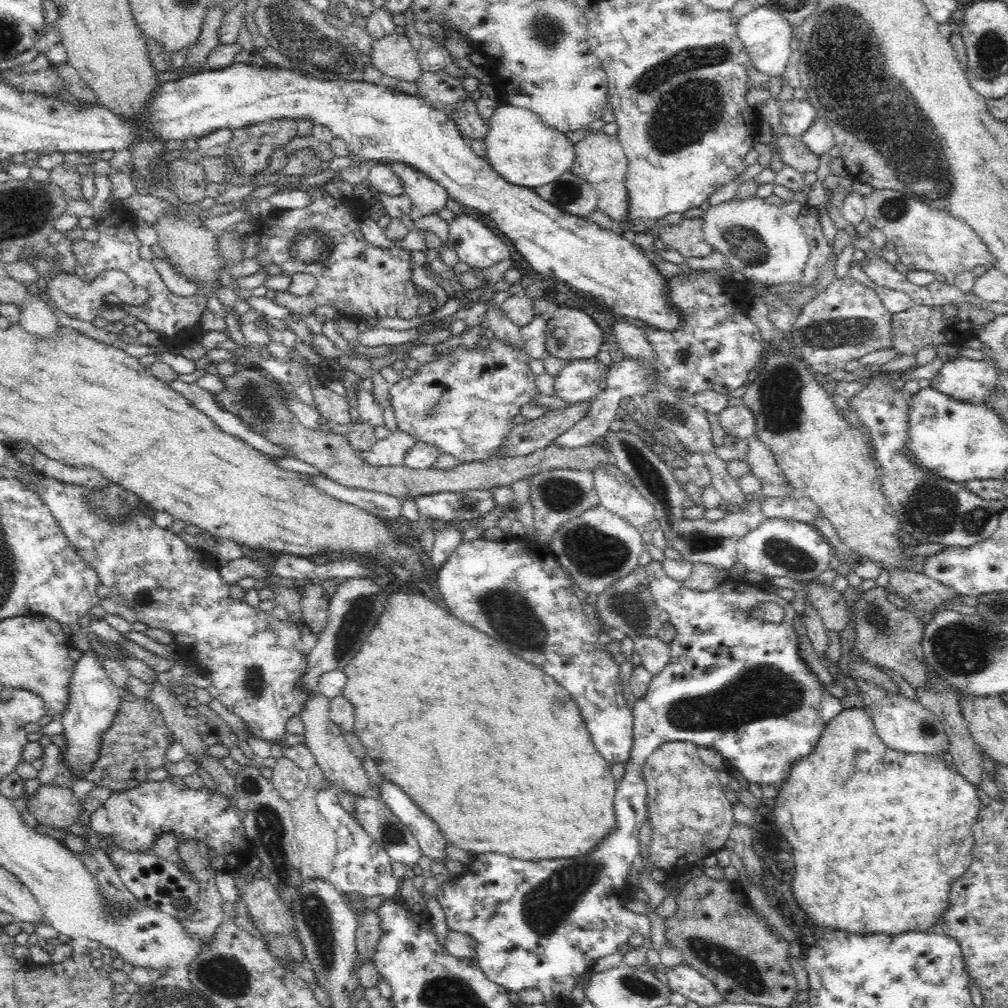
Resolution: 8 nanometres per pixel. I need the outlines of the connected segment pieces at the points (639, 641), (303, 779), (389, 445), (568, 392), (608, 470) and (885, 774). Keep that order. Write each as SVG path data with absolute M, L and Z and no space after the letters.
M634 635L634 650L641 656L641 664L654 676L659 673L667 664L670 658L670 645L658 637L647 637Z
M278 758L276 766L272 768L273 786L288 802L296 800L309 784L309 777L306 771L300 769L293 761L288 758Z
M398 429L386 439L376 441L370 450L358 451L357 454L370 466L402 464L404 455L414 446L416 441L413 436Z
M576 359L564 362L564 368L555 377L555 396L559 396L565 403L583 403L587 405L594 400L601 391L598 384L604 379L604 368L597 359Z
M600 464L592 474L600 506L645 534L644 528L655 519L654 506L640 494L628 475L615 464Z
M866 708L844 709L828 722L820 740L810 756L792 764L788 780L777 788L774 798L773 823L786 837L794 854L794 880L792 892L798 906L808 914L810 920L824 930L843 930L853 933L880 933L890 936L903 932L933 930L938 918L946 912L952 880L962 876L972 862L974 837L972 824L983 807L978 798L976 786L966 781L958 770L949 753L936 755L908 754L888 749L880 739L876 725Z

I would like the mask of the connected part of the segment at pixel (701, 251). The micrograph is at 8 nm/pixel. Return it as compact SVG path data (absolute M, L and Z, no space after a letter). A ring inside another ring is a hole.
M684 217L678 224L659 227L656 237L664 242L667 249L677 250L684 257L704 258L714 250L712 245L704 240L702 223L701 217Z

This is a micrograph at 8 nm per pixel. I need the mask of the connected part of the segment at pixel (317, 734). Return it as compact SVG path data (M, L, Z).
M320 692L312 693L299 712L304 723L304 738L308 749L315 755L315 760L325 779L332 781L333 788L339 791L350 791L354 796L370 794L370 784L363 762L356 758L344 739L340 725L330 719L330 699Z

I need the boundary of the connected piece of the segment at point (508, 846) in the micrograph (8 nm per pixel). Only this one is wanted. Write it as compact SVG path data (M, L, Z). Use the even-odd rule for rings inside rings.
M389 591L386 610L382 612L376 628L370 632L368 642L362 644L360 652L342 669L348 675L342 695L356 708L353 732L362 742L364 752L376 763L381 775L402 788L421 811L436 822L448 843L462 850L472 851L476 855L493 852L520 860L556 860L586 856L616 826L614 804L617 782L612 775L611 764L600 755L593 744L586 723L580 715L580 707L572 695L568 694L560 683L556 684L556 680L552 680L552 676L548 676L544 670L536 668L534 664L528 664L526 660L520 660L520 656L500 646L500 642L496 642L494 638L484 636L484 632L462 624L447 609L441 608L427 597L424 598L424 595Z

